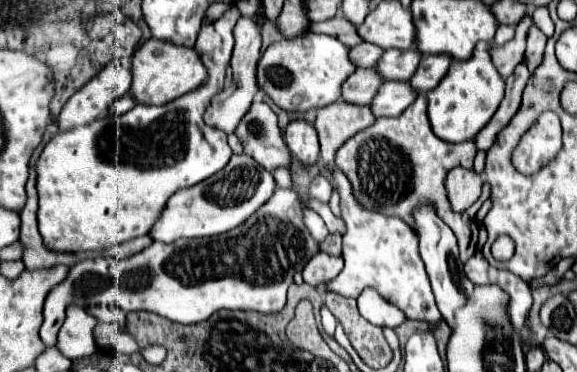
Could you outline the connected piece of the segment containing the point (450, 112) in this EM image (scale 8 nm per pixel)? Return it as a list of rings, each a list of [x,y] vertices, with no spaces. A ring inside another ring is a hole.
[[[481,41],[477,43],[473,57],[467,61],[453,61],[449,67],[449,73],[441,79],[441,83],[427,93],[429,101],[429,121],[433,127],[433,133],[449,143],[461,143],[475,139],[475,135],[489,123],[489,119],[495,115],[503,91],[505,91],[505,79],[495,69],[491,57],[489,57],[491,43]]]

